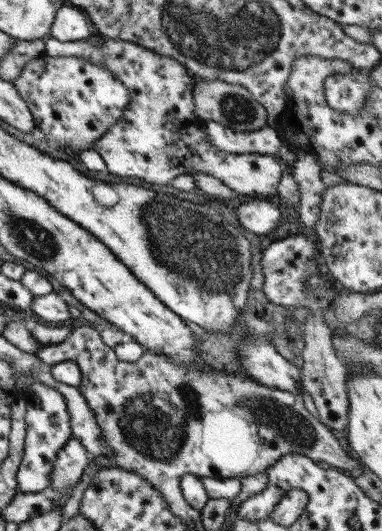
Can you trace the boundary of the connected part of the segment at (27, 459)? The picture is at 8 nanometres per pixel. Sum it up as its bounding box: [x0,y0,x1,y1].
[16,382,72,493]

